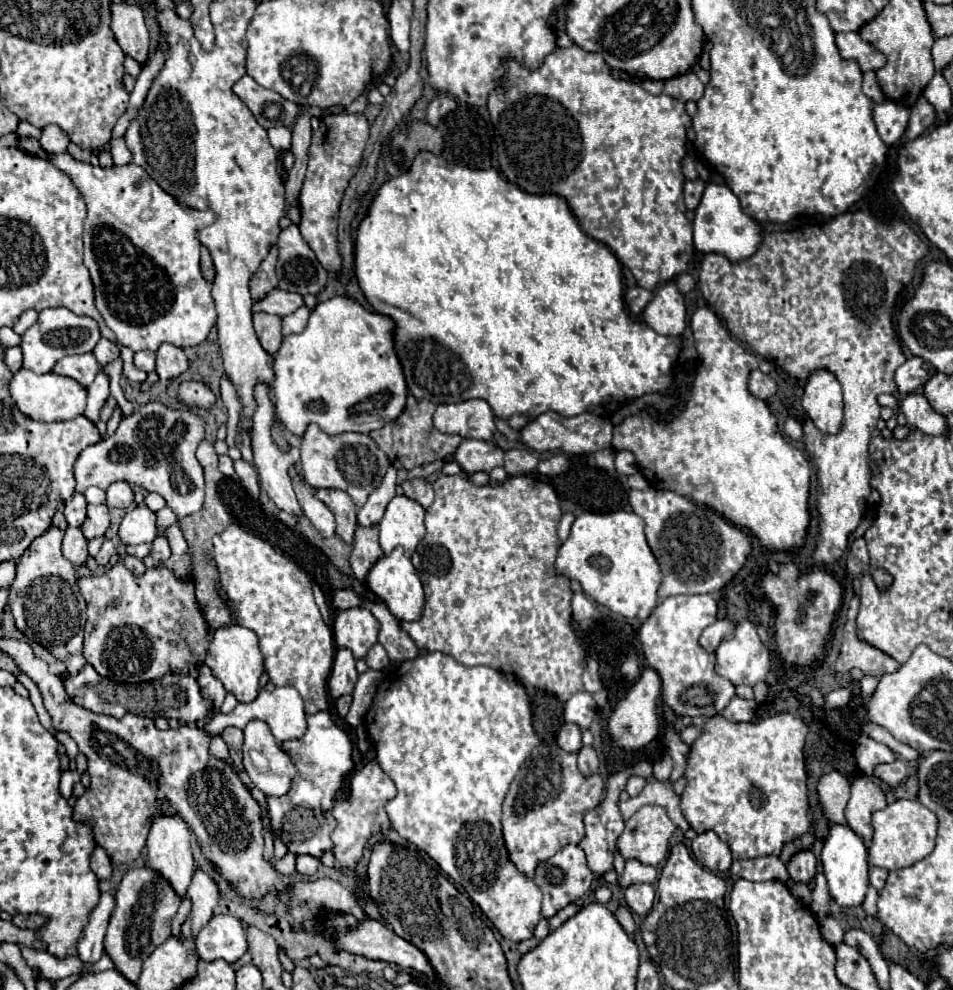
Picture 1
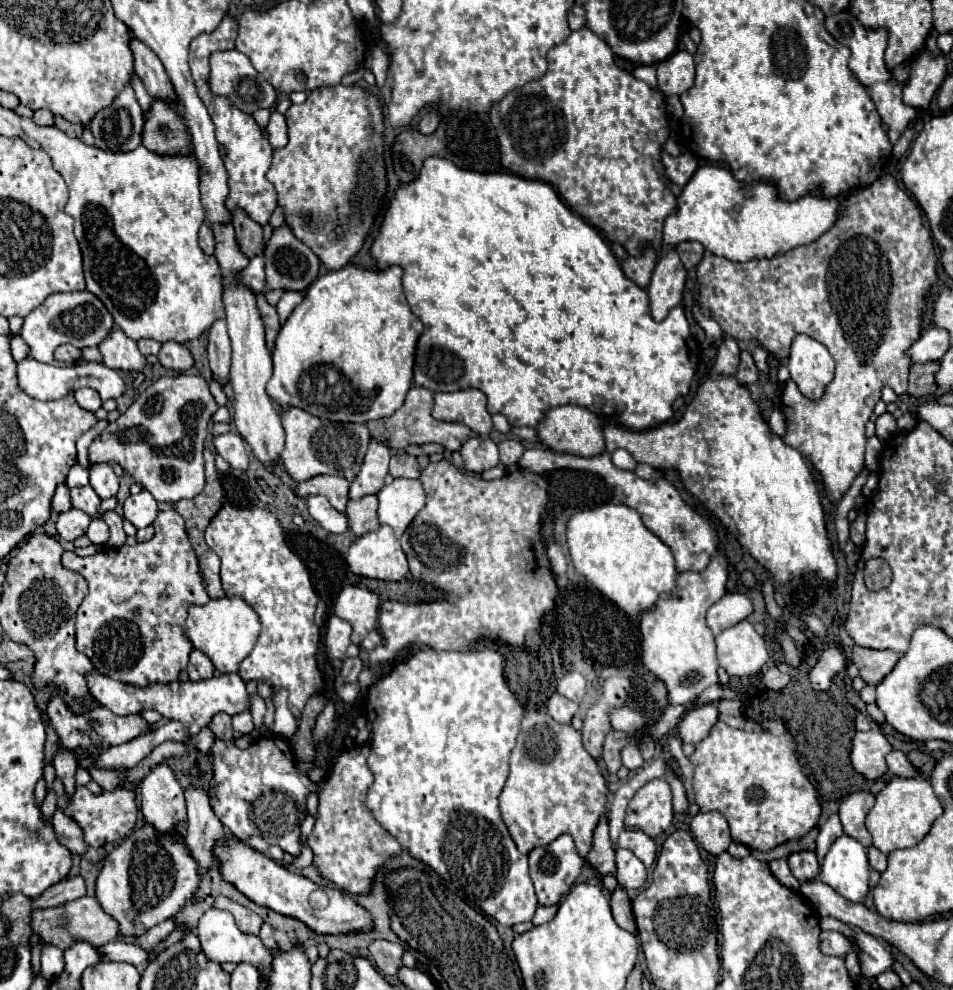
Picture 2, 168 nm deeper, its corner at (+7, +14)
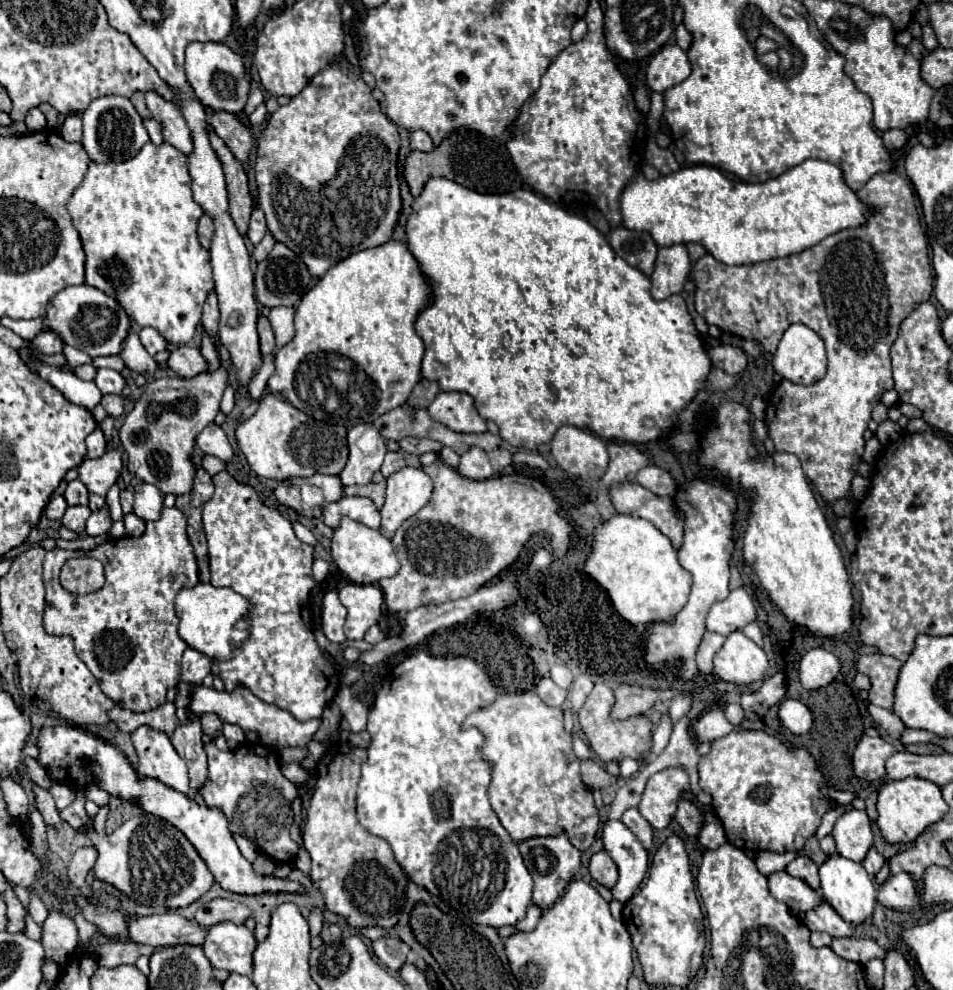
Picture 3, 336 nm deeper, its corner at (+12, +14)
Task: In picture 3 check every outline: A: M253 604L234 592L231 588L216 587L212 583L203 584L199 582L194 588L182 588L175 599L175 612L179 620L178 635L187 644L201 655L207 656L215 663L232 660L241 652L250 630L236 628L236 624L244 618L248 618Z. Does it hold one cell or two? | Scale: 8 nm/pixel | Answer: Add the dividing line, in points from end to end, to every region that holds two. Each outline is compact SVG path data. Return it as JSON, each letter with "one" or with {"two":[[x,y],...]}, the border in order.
{"A":"one"}

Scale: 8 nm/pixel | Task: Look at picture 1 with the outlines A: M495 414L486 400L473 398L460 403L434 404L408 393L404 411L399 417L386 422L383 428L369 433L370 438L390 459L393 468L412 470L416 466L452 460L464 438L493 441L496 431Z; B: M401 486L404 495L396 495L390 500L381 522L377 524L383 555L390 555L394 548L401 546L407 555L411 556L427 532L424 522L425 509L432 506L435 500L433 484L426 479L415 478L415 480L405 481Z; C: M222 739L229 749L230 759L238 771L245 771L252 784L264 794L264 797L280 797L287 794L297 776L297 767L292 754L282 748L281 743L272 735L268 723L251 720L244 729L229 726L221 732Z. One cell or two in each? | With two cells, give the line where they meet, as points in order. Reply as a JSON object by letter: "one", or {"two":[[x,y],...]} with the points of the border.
{"A":{"two":[[437,405],[432,414],[433,424],[440,431],[456,433],[462,439]]},"B":{"two":[[402,495],[413,499],[424,509]]},"C":{"two":[[243,729],[241,752],[242,765],[245,770]]}}

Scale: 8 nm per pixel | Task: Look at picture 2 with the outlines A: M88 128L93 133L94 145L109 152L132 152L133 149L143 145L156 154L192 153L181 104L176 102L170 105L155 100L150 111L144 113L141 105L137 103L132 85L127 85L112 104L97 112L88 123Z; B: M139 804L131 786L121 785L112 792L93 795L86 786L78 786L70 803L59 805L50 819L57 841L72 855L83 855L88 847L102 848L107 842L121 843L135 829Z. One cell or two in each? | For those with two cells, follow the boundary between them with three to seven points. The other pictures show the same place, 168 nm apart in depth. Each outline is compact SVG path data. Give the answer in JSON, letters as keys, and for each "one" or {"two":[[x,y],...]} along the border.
{"A":{"two":[[144,113],[144,124],[141,133],[142,144]]},"B":{"two":[[63,806],[63,811],[79,826],[87,847]]}}

